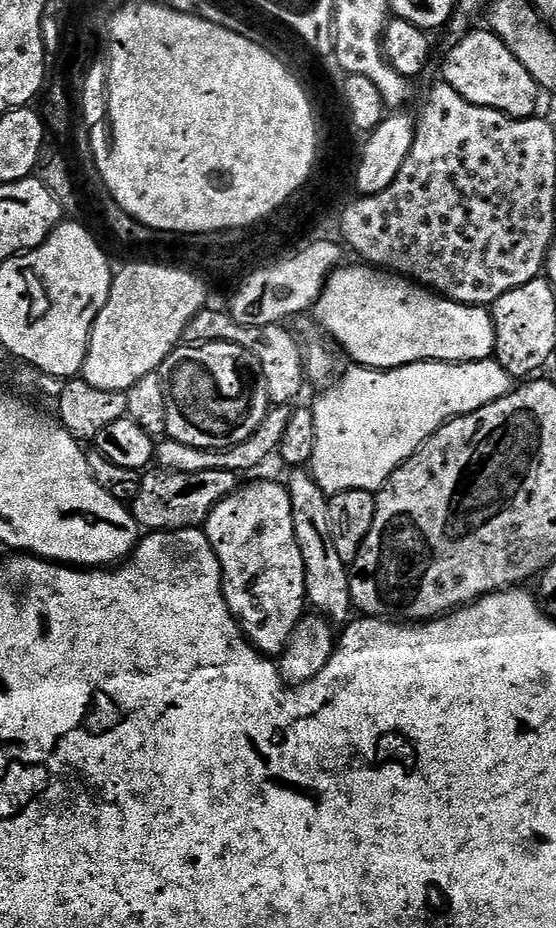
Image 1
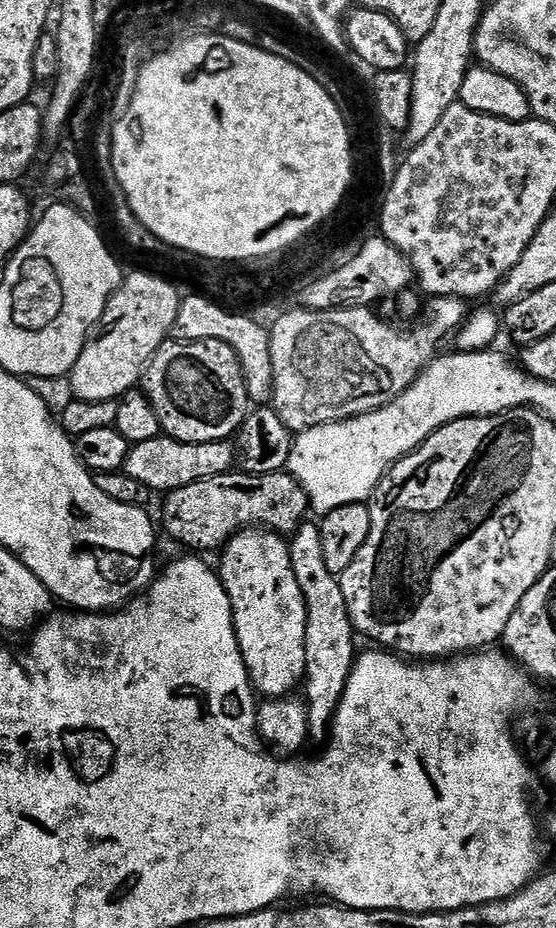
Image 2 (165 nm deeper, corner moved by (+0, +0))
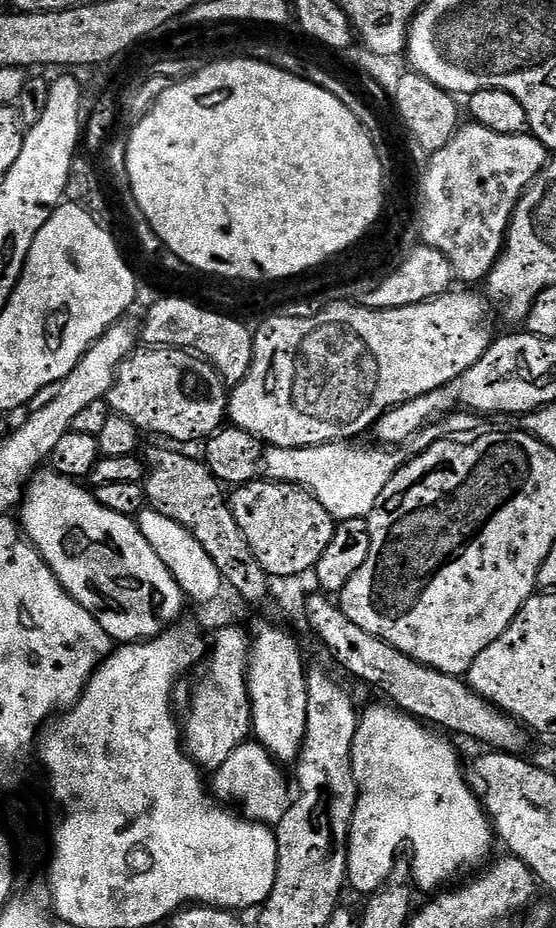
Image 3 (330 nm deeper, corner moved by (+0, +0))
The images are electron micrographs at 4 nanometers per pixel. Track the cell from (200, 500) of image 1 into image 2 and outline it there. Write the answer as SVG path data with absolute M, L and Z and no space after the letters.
M243 470L223 472L217 476L202 478L198 482L190 482L190 486L182 486L178 490L168 492L163 498L165 498L165 530L178 543L185 544L188 547L185 549L199 550L201 553L208 552L211 548L223 549L237 532L253 526L263 526L265 529L281 534L291 534L305 523L307 516L304 515L309 515L310 512L306 490L287 470L270 474L250 474Z

